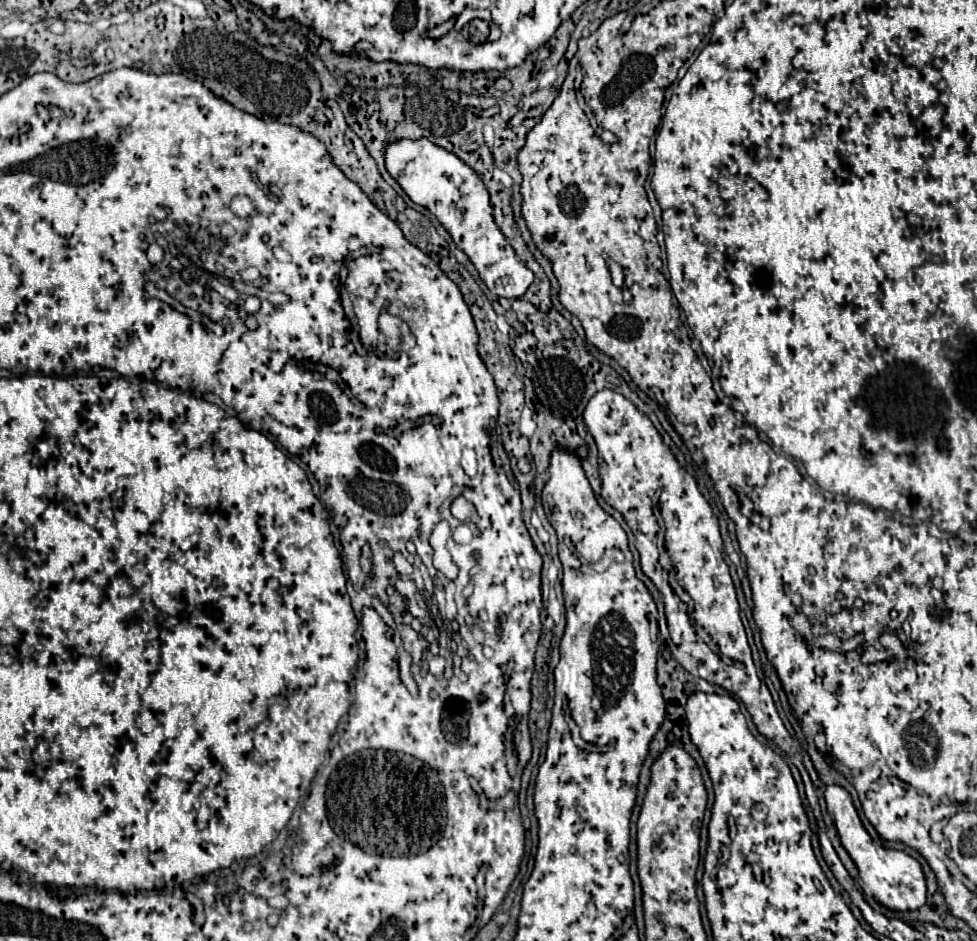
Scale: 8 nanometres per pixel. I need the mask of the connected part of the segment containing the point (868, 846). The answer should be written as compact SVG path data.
M829 785L825 789L825 801L827 801L829 815L835 821L839 839L859 869L859 879L861 879L863 891L867 895L875 897L881 905L895 909L895 911L907 911L907 909L913 911L913 909L919 909L921 905L925 905L927 885L925 885L925 875L923 875L921 863L903 851L877 845L865 831L855 807L853 807L853 799L851 799L849 791L843 789L841 785Z

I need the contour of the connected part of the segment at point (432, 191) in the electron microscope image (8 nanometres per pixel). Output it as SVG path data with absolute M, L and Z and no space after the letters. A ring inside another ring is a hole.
M421 137L385 141L385 167L413 203L427 207L439 219L455 245L467 253L493 295L505 299L519 299L525 295L533 283L533 271L515 255L513 247L497 227L489 193L481 177L467 163Z

